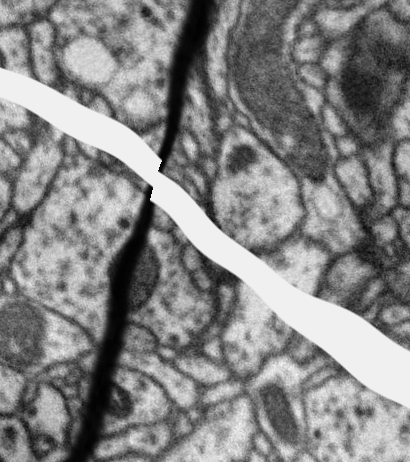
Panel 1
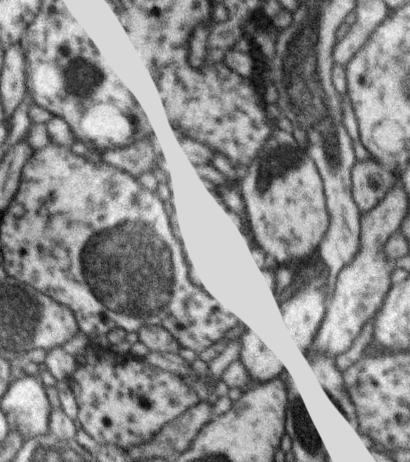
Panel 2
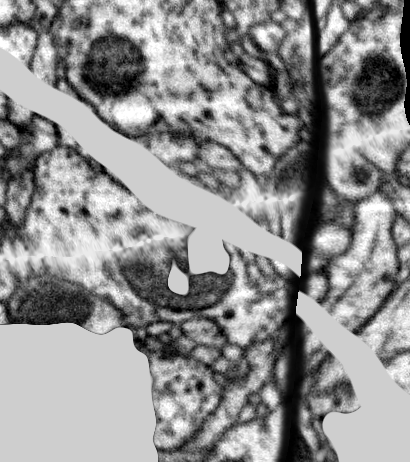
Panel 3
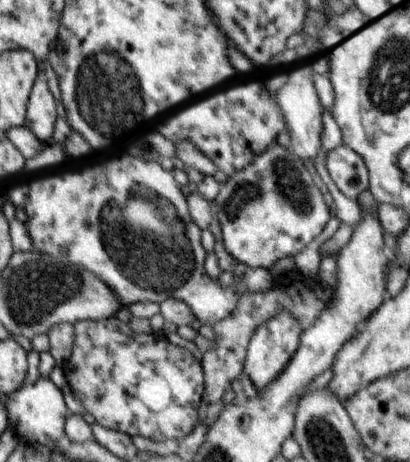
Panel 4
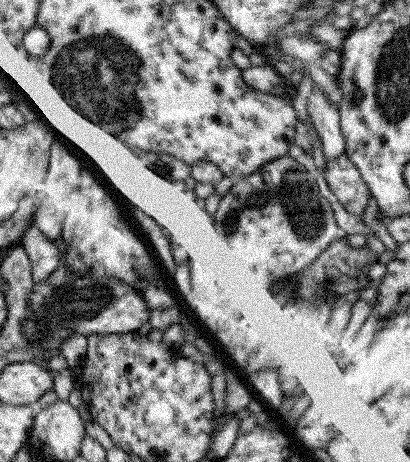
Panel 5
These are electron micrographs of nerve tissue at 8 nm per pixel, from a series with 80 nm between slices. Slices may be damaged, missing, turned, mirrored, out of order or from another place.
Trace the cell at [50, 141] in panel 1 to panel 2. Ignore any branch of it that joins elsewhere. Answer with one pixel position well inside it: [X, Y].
[3, 188]

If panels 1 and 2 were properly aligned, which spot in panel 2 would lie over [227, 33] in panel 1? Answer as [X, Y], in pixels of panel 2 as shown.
[271, 40]

